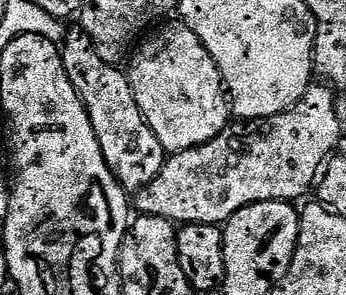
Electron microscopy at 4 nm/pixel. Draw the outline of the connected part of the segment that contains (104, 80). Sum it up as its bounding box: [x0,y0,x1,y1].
[62,29,167,195]

